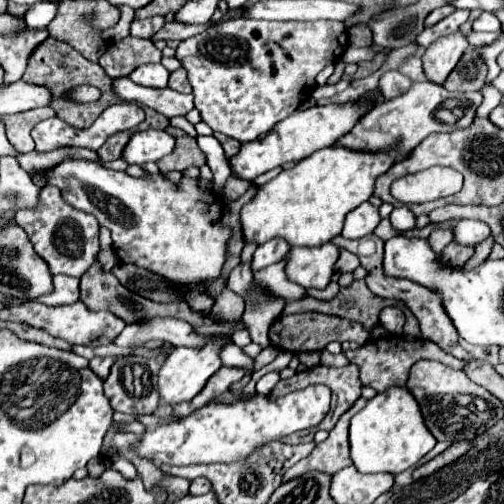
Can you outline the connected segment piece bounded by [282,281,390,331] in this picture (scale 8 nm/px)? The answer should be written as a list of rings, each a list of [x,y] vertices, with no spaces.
[[[354,281],[350,287],[342,287],[338,295],[330,301],[320,301],[314,297],[286,303],[282,315],[288,313],[302,313],[302,311],[322,311],[328,315],[348,317],[364,325],[366,331],[372,331],[378,325],[378,313],[390,305],[390,299],[382,299],[374,295],[364,281]]]

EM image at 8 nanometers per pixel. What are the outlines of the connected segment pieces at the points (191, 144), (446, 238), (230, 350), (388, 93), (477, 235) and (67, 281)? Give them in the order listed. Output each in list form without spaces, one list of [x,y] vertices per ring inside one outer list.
[[[166,129],[174,139],[176,139],[176,149],[168,155],[156,161],[158,169],[162,173],[168,171],[184,171],[188,167],[202,167],[206,165],[206,155],[200,151],[196,139],[186,135],[182,129]]]
[[[436,229],[430,233],[430,245],[434,251],[442,251],[452,241],[452,229]]]
[[[228,343],[222,349],[222,363],[228,367],[246,367],[248,371],[252,371],[252,359],[248,355],[244,355],[242,349],[236,347],[234,343]]]
[[[386,71],[378,83],[378,87],[386,99],[392,99],[392,97],[398,97],[400,93],[406,93],[406,89],[410,89],[410,85],[412,85],[412,81],[398,71]]]
[[[458,221],[454,227],[454,241],[460,245],[478,245],[490,235],[490,227],[482,221]]]
[[[54,275],[54,291],[38,299],[44,305],[68,305],[80,299],[78,279],[70,275]]]

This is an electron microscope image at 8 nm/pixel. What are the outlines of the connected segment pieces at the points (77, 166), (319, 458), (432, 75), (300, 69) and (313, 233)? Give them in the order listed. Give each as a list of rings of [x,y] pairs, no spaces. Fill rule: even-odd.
[[[68,159],[66,163],[54,167],[54,171],[48,171],[48,177],[50,177],[50,185],[60,187],[64,199],[70,205],[94,215],[102,227],[110,229],[112,249],[116,251],[122,263],[132,263],[136,267],[160,275],[162,279],[174,283],[178,289],[184,289],[180,291],[182,299],[190,305],[194,313],[200,315],[210,313],[214,305],[210,285],[222,275],[222,267],[226,263],[228,239],[232,235],[232,231],[220,221],[224,211],[224,199],[220,201],[220,197],[208,189],[202,191],[198,179],[182,177],[178,183],[172,183],[162,173],[146,175],[146,177],[130,177],[124,171],[104,169],[100,161],[84,163],[84,161]]]
[[[360,397],[340,419],[338,423],[334,425],[334,429],[330,431],[328,439],[318,443],[314,447],[314,451],[304,457],[302,461],[298,461],[294,467],[290,467],[284,475],[284,481],[290,481],[292,477],[296,475],[302,475],[304,471],[326,471],[330,475],[334,475],[336,471],[352,465],[352,459],[350,459],[350,443],[348,443],[348,425],[350,425],[350,419],[354,417],[354,413],[358,413],[362,407],[366,405],[366,399]]]
[[[462,31],[450,33],[440,37],[434,45],[430,45],[422,57],[424,61],[424,73],[428,81],[434,81],[438,85],[444,83],[446,75],[456,67],[462,53],[468,49],[468,39]]]
[[[242,17],[218,23],[202,35],[186,39],[176,49],[176,59],[188,71],[188,81],[194,89],[194,105],[202,121],[212,131],[220,131],[240,143],[250,143],[292,115],[316,89],[316,75],[326,65],[336,63],[346,49],[346,27],[338,21],[258,21]]]
[[[330,147],[312,153],[310,157],[298,161],[294,167],[280,171],[272,181],[258,187],[256,197],[242,209],[242,231],[246,241],[256,241],[258,245],[272,239],[284,237],[292,247],[316,247],[328,243],[332,237],[340,235],[344,217],[348,211],[356,209],[360,203],[368,201],[374,193],[374,183],[384,175],[394,163],[406,159],[406,155],[390,155],[390,151],[352,151],[346,147]]]

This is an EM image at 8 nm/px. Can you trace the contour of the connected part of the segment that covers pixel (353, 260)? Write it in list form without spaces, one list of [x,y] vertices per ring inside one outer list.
[[[344,249],[340,251],[340,259],[336,263],[336,271],[338,273],[352,273],[358,265],[360,265],[360,261],[358,261],[358,257],[354,253],[348,253]]]

